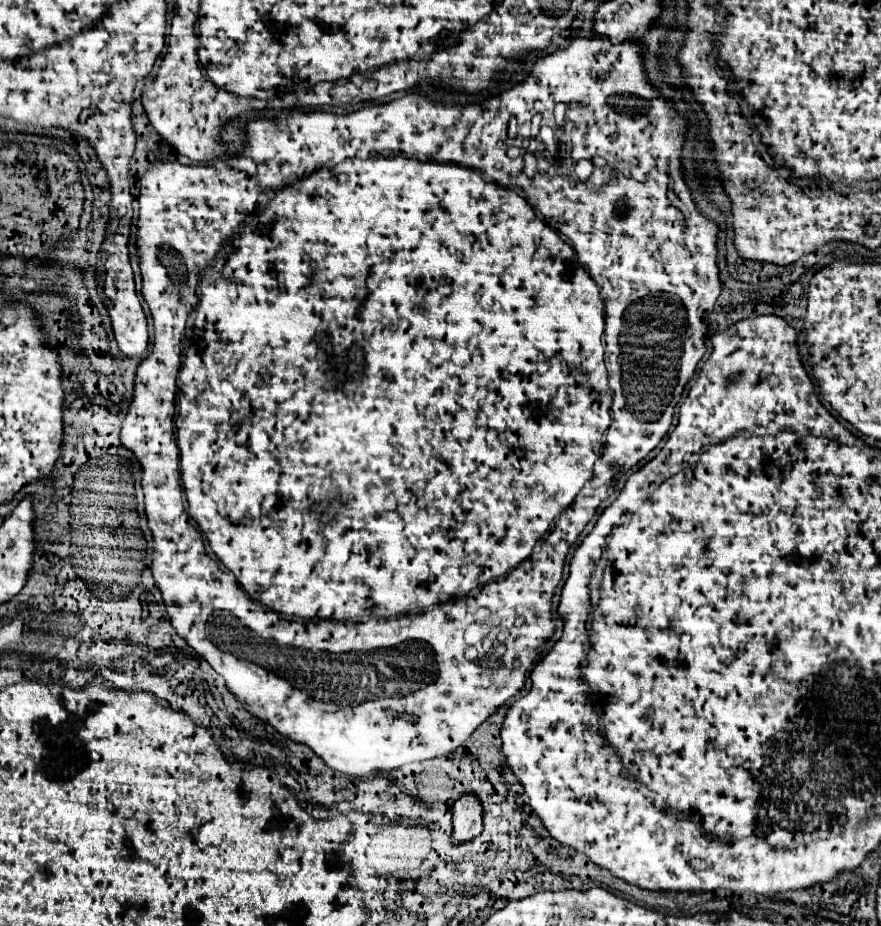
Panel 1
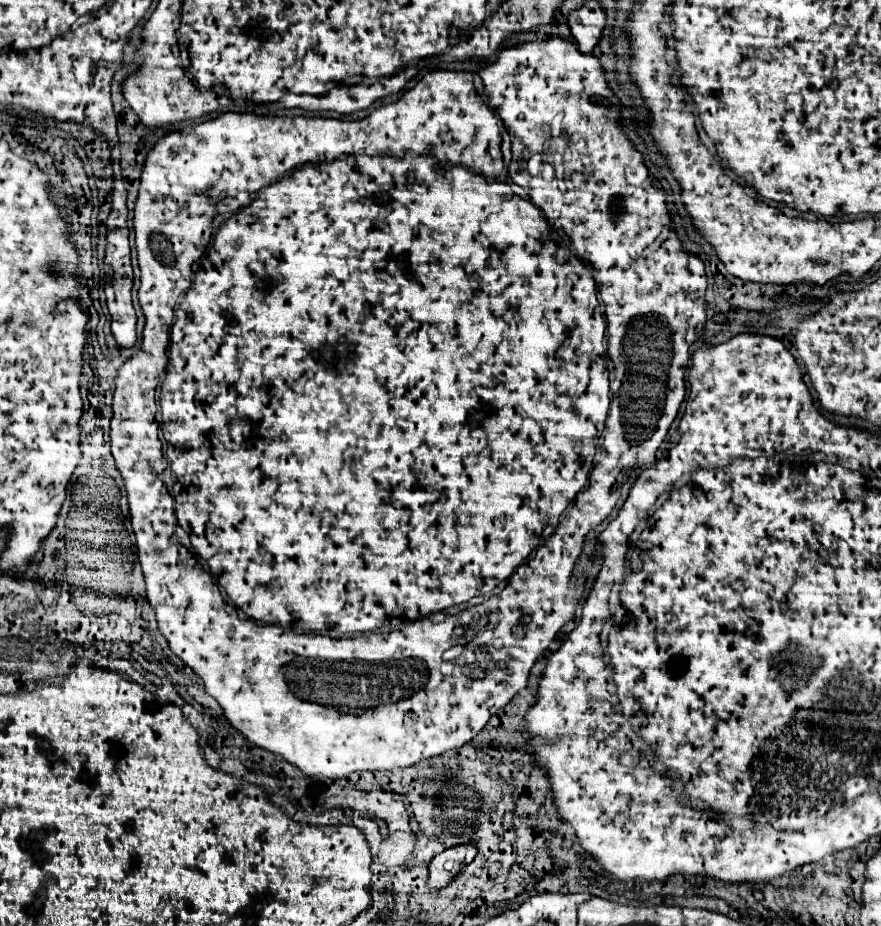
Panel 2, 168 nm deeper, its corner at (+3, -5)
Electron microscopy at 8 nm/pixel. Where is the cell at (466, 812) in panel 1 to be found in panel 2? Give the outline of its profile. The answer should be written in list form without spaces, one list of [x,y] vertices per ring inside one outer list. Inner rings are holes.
[[[473,841],[463,845],[453,845],[443,853],[435,855],[429,865],[429,887],[441,889],[443,885],[447,885],[447,881],[455,877],[463,869],[463,865],[471,863],[475,855],[477,855],[477,845]]]

